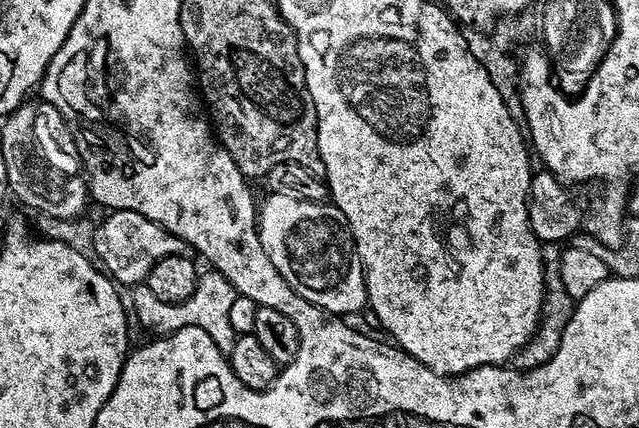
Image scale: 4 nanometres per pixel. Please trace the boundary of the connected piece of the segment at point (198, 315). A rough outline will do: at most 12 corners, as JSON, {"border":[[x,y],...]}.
{"border":[[205,271],[182,303],[163,302],[144,284],[132,296],[147,333],[184,326],[208,333],[223,355],[234,345],[229,315],[237,296]]}

